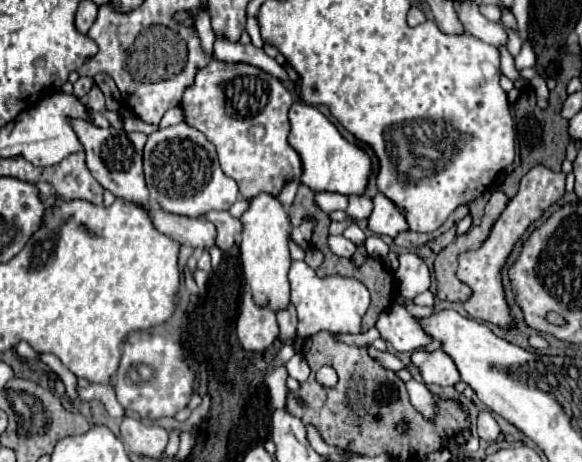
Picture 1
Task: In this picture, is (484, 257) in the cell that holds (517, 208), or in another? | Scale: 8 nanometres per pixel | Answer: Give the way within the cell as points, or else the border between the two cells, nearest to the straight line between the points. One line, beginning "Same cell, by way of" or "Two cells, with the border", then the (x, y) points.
Same cell, by way of (503, 229), (481, 256)

